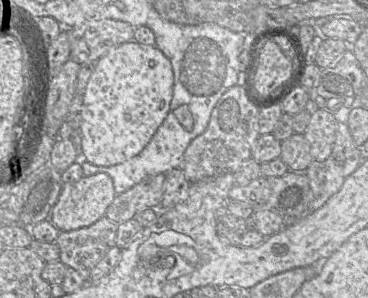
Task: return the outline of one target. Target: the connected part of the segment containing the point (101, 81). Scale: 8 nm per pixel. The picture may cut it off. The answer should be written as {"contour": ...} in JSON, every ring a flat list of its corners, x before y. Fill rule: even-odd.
{"contour":[[135,40,123,43,101,57,96,63,83,94,81,111,81,146,87,162,110,167,139,154,149,143,170,111,174,73,170,60,156,47]]}

